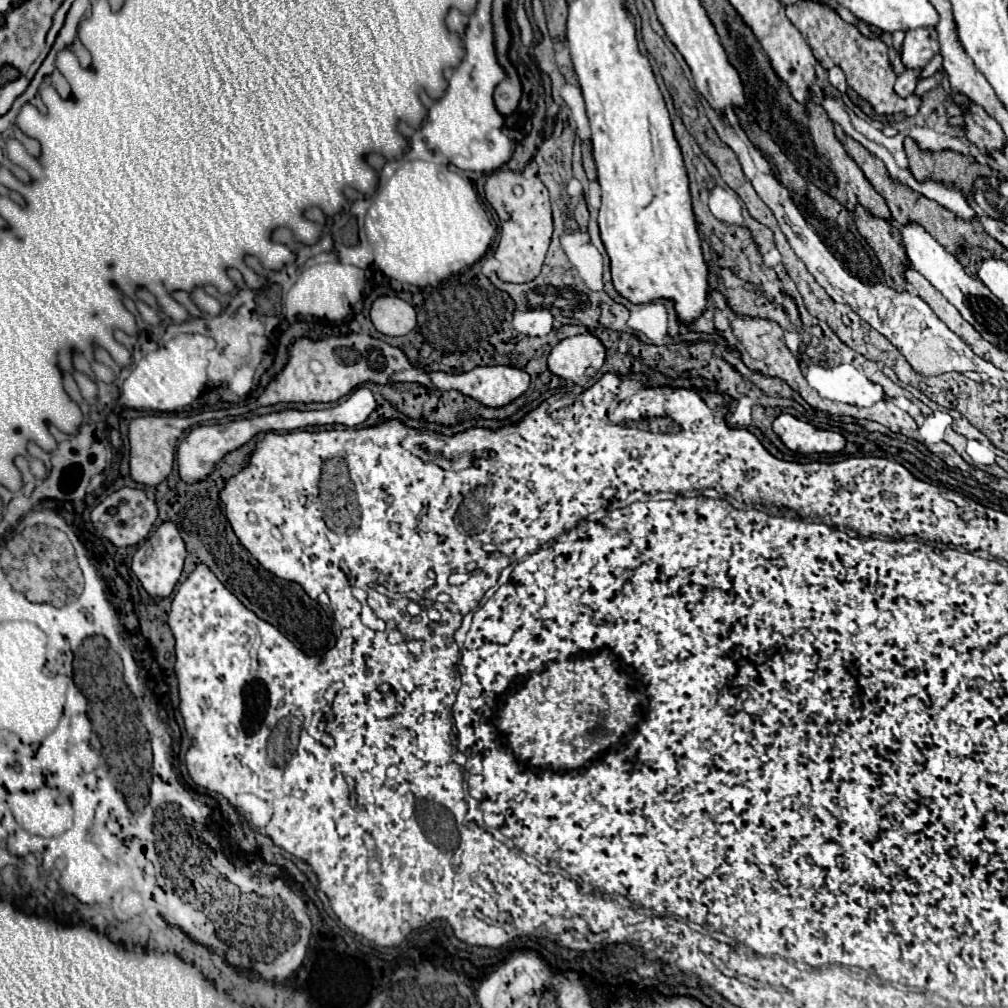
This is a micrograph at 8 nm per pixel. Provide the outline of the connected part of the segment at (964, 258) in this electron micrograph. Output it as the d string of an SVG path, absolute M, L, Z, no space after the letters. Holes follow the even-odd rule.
M845 138L843 140L843 146L845 146L847 154L857 162L857 166L863 170L863 174L871 182L871 186L887 200L895 224L897 226L905 226L905 224L911 224L911 222L921 224L943 248L949 248L949 252L953 252L953 256L957 256L957 260L961 260L961 266L965 268L965 272L969 272L969 276L977 276L977 264L981 264L981 260L987 260L989 256L997 256L997 258L1003 256L1005 248L995 238L991 238L989 234L985 234L981 228L977 228L975 224L965 222L961 218L955 218L945 208L941 208L937 202L927 200L925 196L913 192L911 188L907 188L907 186L891 180L889 174L887 174L887 170L885 170L885 166L883 166L883 162L879 158L871 156L853 138ZM961 248L965 248L965 252L961 252Z

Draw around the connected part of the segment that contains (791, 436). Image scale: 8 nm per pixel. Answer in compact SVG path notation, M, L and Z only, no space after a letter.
M791 414L777 416L773 422L773 432L781 438L785 448L799 454L837 454L845 448L845 438L841 434L817 430Z

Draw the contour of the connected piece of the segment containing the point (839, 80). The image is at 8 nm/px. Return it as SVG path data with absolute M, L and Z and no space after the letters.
M833 66L829 68L829 82L839 90L839 92L845 92L847 90L847 82L845 82L845 74L839 66Z

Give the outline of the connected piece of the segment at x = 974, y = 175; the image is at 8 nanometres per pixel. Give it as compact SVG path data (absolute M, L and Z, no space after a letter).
M905 138L905 154L915 180L935 180L951 184L965 198L973 196L973 182L991 176L993 170L977 164L973 158L957 152L921 152L911 138Z

